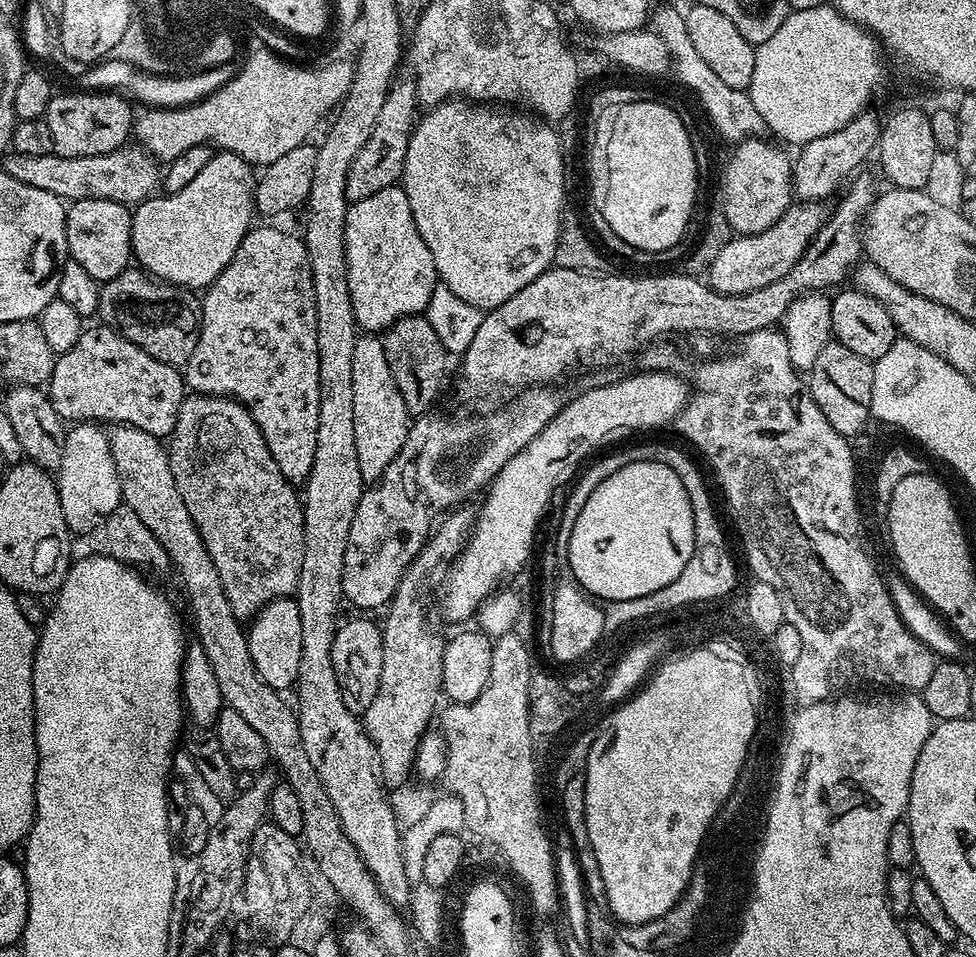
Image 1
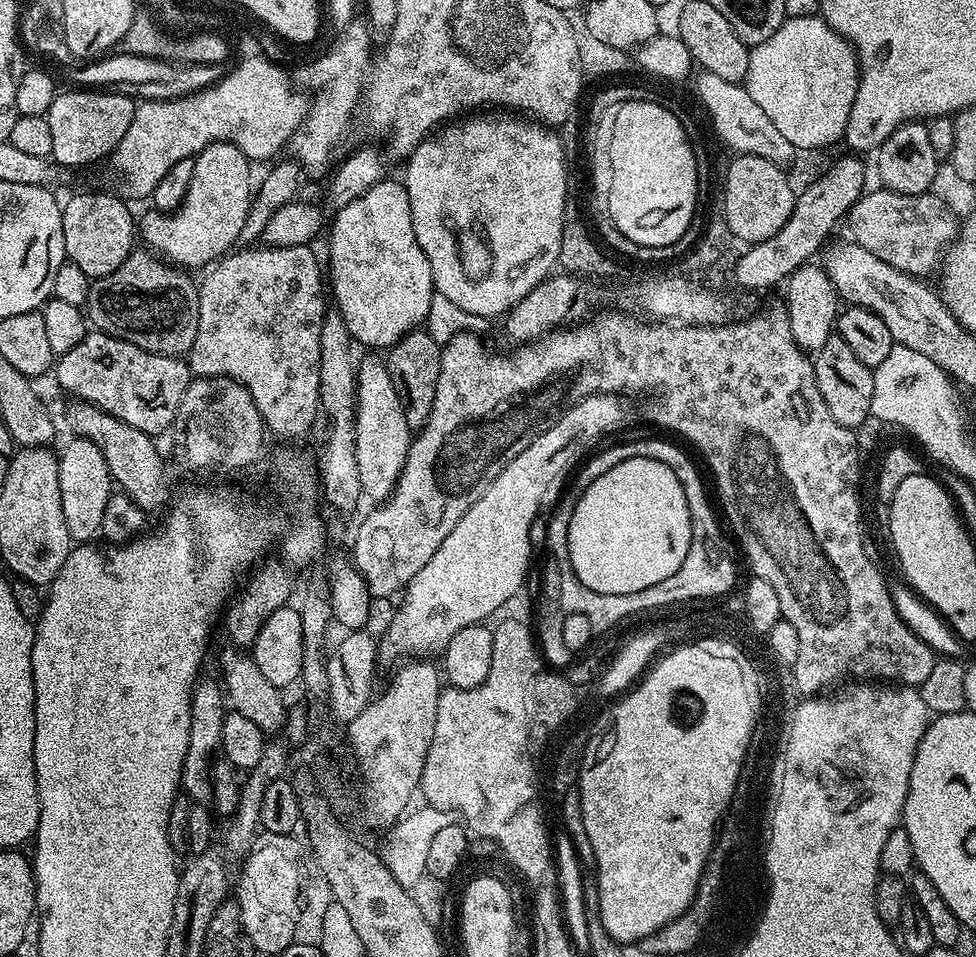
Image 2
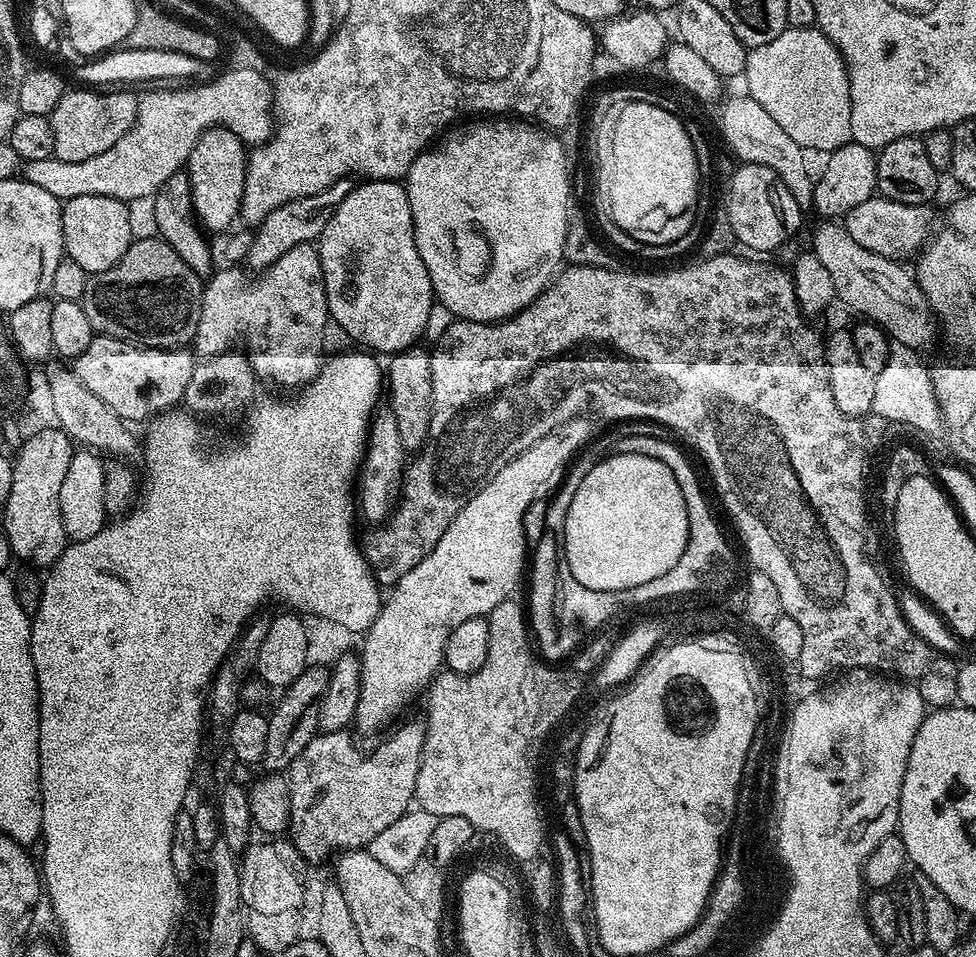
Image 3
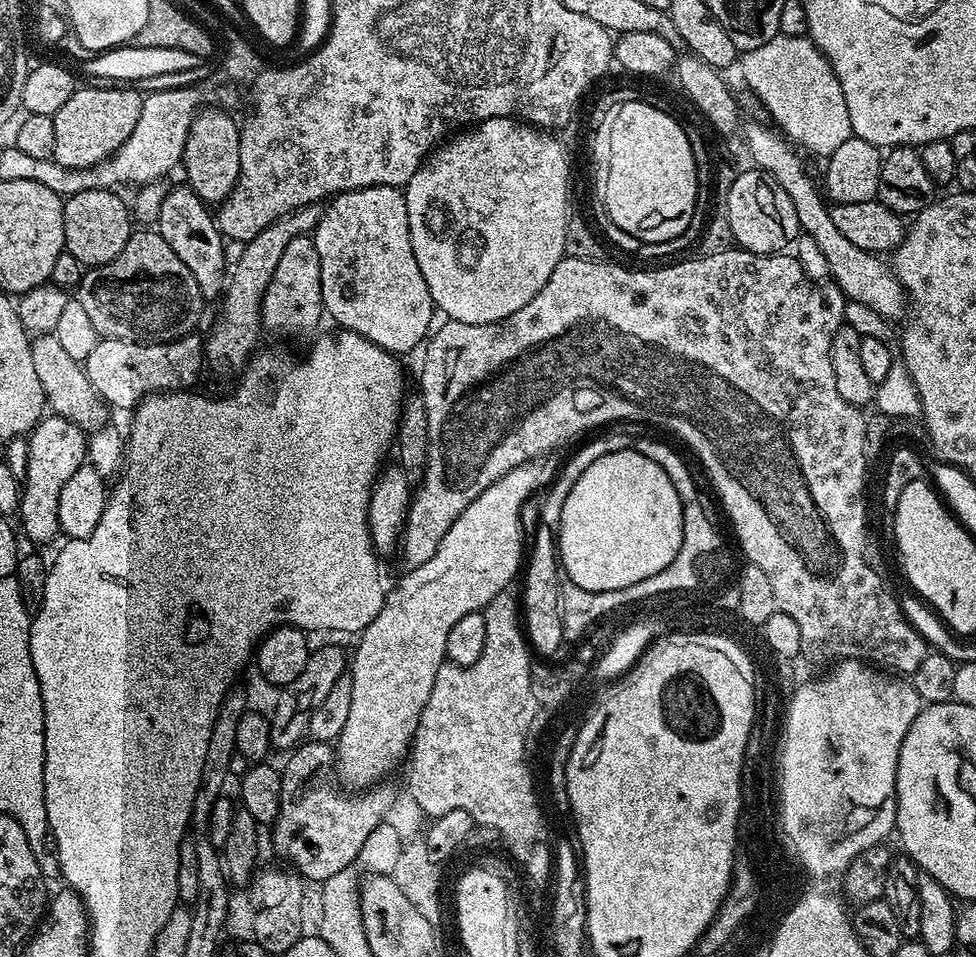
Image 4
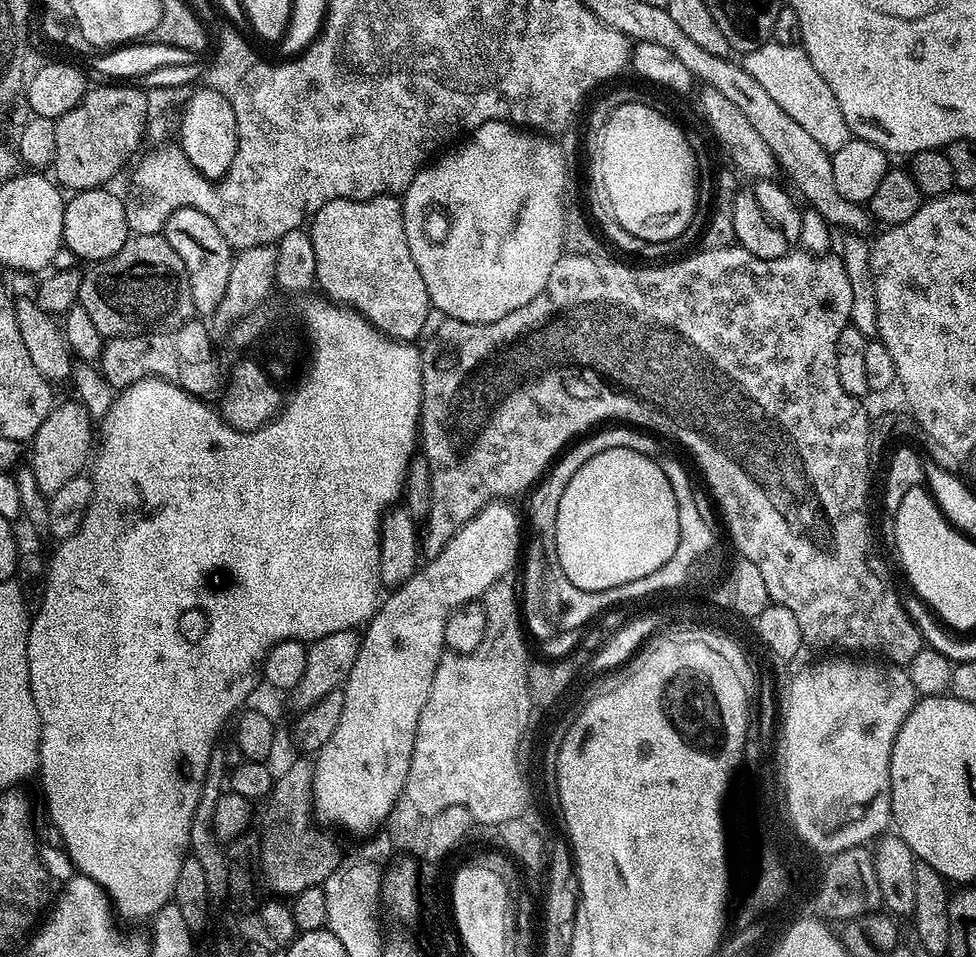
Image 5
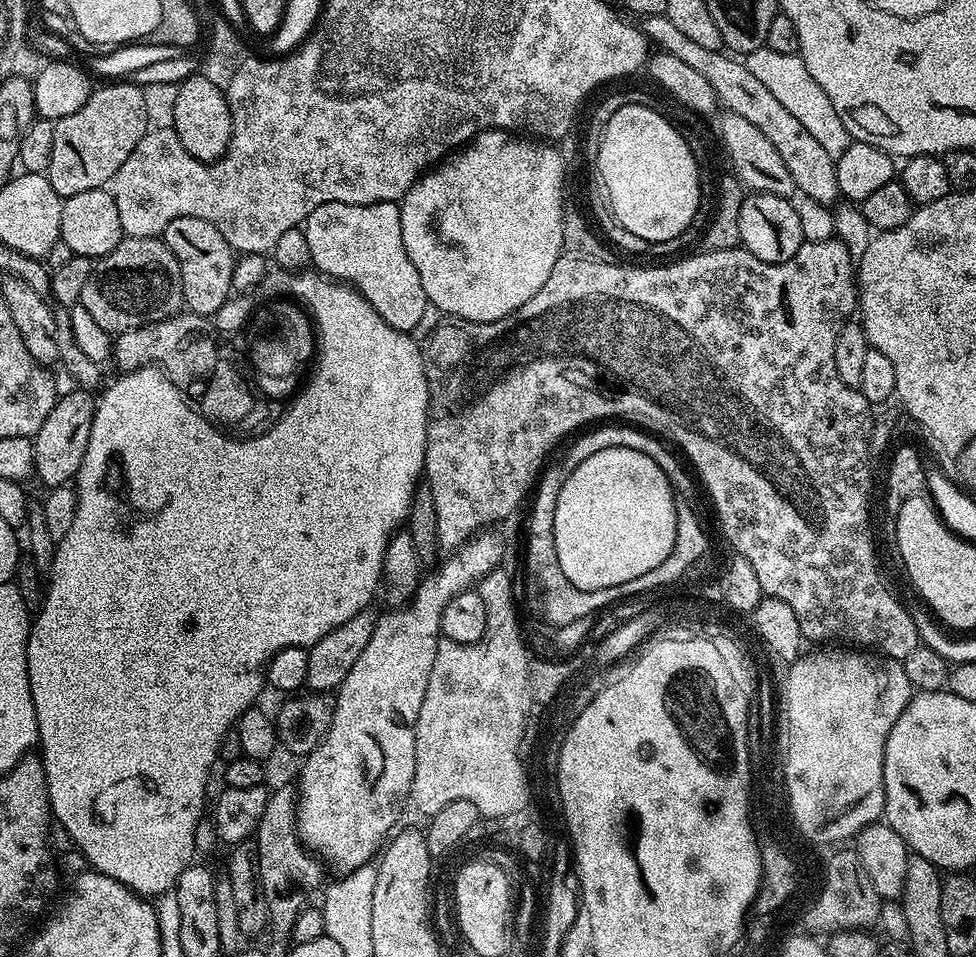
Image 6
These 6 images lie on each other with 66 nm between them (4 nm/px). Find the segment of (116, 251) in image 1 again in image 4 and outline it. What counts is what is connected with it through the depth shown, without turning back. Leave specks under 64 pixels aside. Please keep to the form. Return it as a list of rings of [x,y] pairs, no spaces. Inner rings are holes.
[[[99,188],[82,190],[82,194],[74,194],[64,200],[64,246],[80,264],[95,266],[118,258],[118,254],[122,254],[122,246],[126,246],[132,237],[134,216],[129,205],[128,208],[124,205],[120,194],[110,188]]]

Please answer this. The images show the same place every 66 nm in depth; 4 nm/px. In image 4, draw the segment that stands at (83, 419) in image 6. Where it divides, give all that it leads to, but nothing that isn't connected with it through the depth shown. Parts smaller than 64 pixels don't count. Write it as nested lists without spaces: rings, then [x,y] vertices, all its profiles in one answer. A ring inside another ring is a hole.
[[[48,414],[37,422],[27,439],[29,460],[26,462],[26,476],[20,489],[18,528],[34,543],[48,544],[55,536],[61,535],[58,522],[58,498],[62,498],[62,486],[70,482],[74,470],[78,470],[86,463],[88,436],[74,422]]]

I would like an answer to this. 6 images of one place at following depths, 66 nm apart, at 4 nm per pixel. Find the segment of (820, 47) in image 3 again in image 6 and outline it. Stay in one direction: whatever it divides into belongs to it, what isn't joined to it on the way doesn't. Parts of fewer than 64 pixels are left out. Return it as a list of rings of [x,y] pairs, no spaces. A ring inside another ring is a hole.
[[[765,46],[747,53],[743,62],[750,74],[754,74],[754,78],[758,78],[758,82],[762,82],[762,86],[766,86],[766,90],[770,90],[770,94],[774,94],[774,98],[778,98],[778,102],[782,102],[782,106],[786,106],[786,110],[790,110],[798,122],[802,122],[802,126],[806,126],[806,131],[822,145],[826,154],[835,158],[847,150],[850,137],[846,126],[842,126],[842,118],[838,118],[834,106],[830,106],[826,90],[822,90],[822,86],[810,78],[808,64],[799,54],[778,54]]]

